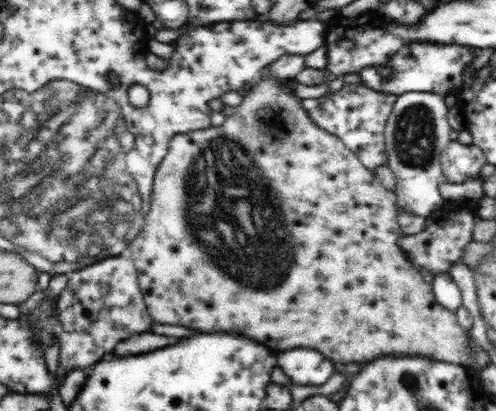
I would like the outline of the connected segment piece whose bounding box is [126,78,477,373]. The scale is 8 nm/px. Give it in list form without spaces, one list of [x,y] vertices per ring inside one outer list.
[[[261,78],[242,91],[242,102],[221,126],[180,134],[170,141],[168,152],[153,180],[152,208],[145,216],[146,224],[143,224],[134,242],[126,246],[126,254],[135,264],[143,301],[153,322],[185,326],[194,332],[238,332],[256,338],[257,343],[262,342],[263,346],[276,352],[312,349],[334,364],[345,366],[349,363],[370,363],[392,354],[396,358],[416,356],[454,363],[476,373],[468,332],[458,325],[455,312],[437,303],[431,285],[422,279],[420,270],[400,248],[398,238],[403,232],[398,218],[397,196],[338,137],[326,133],[312,122],[306,109],[300,106],[301,100],[290,94],[287,85],[291,85],[288,80]]]

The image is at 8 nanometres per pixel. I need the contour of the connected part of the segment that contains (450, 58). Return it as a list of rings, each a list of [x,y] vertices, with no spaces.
[[[428,41],[412,42],[412,44],[404,46],[404,50],[396,52],[385,64],[391,68],[391,75],[387,81],[382,80],[382,75],[380,75],[378,67],[375,66],[365,66],[358,74],[361,83],[368,88],[390,94],[394,93],[397,97],[404,92],[446,94],[456,92],[460,87],[466,66],[479,55],[479,51],[480,49],[456,44],[444,46]]]

